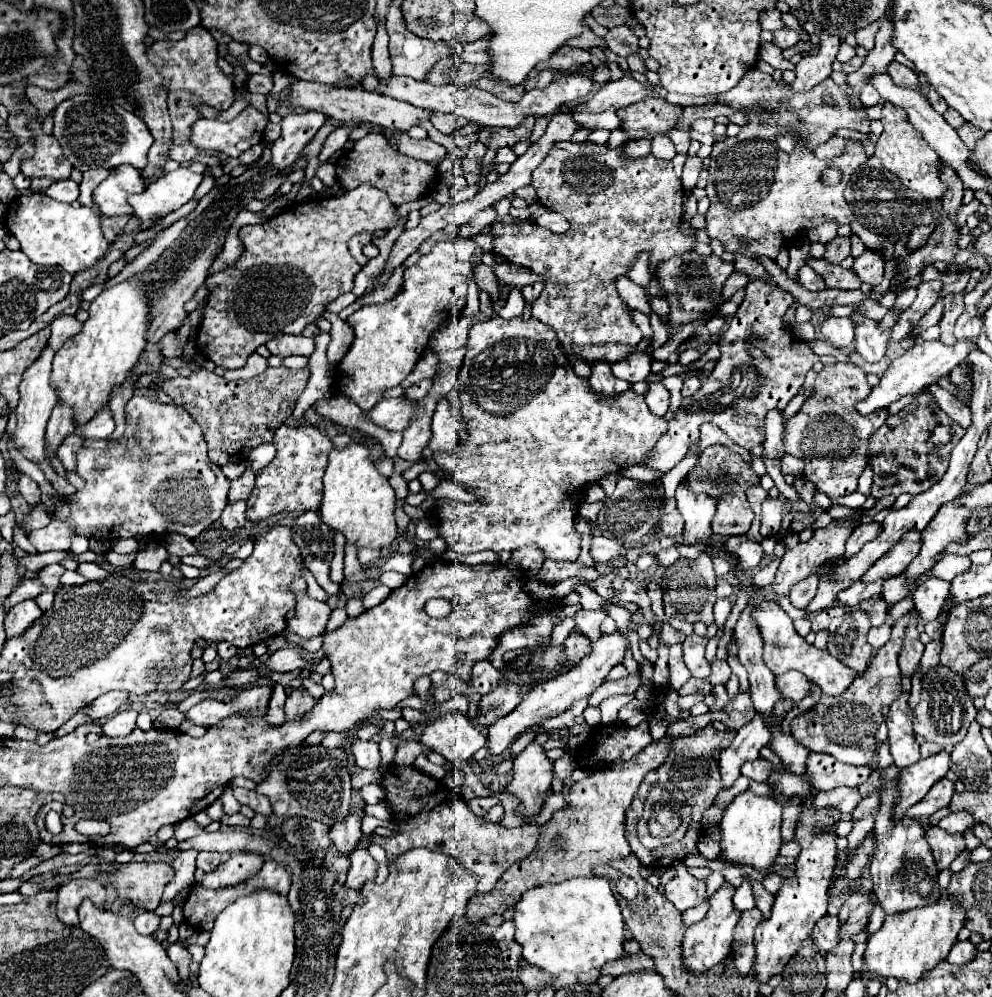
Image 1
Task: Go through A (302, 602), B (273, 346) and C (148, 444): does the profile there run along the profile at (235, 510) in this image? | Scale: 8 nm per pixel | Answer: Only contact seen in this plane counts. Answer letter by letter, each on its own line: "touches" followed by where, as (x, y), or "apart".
A: apart
B: apart
C: touches (222, 510)

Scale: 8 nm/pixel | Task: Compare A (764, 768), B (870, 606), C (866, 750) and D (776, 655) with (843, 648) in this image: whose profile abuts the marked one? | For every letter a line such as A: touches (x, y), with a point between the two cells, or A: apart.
A: apart
B: touches (866, 613)
C: touches (869, 663)
D: touches (842, 662)

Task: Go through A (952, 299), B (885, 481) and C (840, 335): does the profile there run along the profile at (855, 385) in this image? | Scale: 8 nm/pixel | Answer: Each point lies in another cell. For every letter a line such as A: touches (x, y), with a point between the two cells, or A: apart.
A: apart
B: touches (871, 437)
C: apart

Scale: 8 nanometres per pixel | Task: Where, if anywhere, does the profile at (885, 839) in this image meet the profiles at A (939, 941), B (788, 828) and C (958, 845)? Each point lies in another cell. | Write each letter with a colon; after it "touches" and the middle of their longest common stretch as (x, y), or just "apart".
A: touches (914, 908)
B: apart
C: touches (931, 850)

